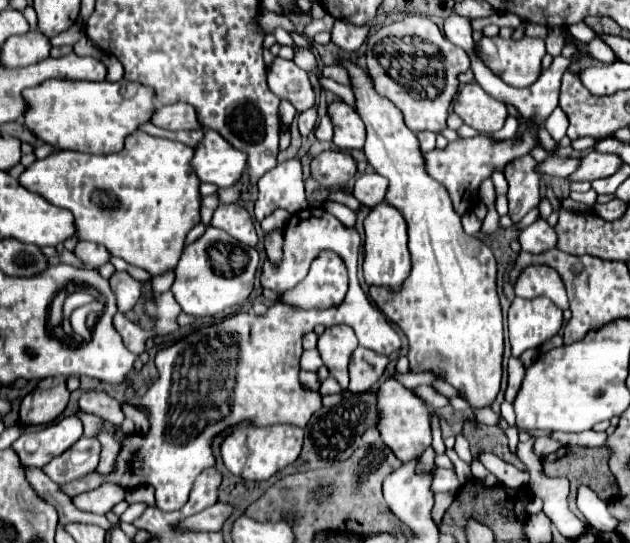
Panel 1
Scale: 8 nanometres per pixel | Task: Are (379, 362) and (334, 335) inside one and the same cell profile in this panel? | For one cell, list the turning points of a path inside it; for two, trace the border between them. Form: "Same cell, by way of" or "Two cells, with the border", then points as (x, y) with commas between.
Two cells, with the border (348, 392), (348, 384), (350, 382), (348, 365), (350, 362), (350, 357), (353, 355), (354, 349), (357, 349), (358, 346)

